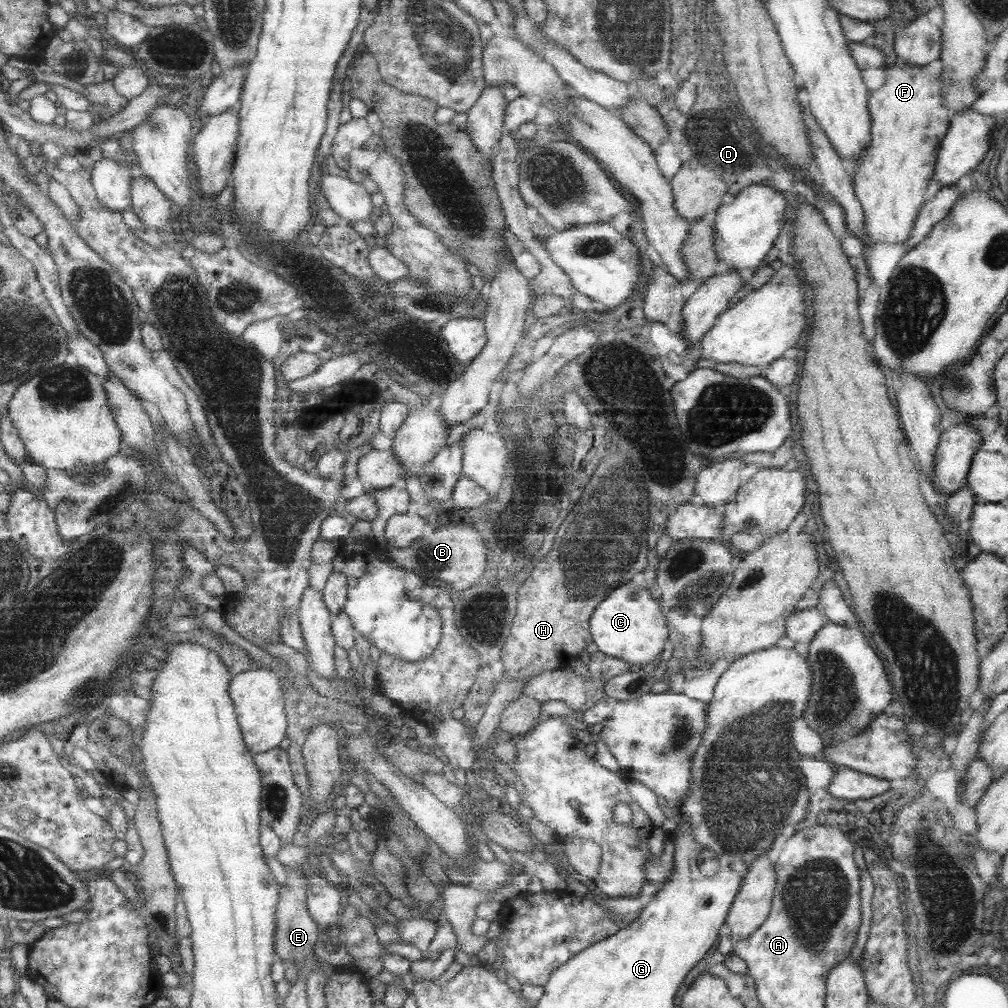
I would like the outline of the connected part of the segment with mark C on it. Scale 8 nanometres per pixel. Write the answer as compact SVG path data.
M628 582L612 591L592 613L589 631L594 644L600 652L619 658L629 666L646 666L660 657L665 641L670 638L670 626L662 610L655 592Z

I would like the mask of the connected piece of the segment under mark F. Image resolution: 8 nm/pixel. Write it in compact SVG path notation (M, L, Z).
M896 63L886 67L886 80L869 94L868 110L871 118L871 138L859 162L854 166L853 189L863 208L865 222L864 244L904 243L910 236L916 215L924 204L924 192L932 180L941 140L948 125L948 110L943 107L940 76L924 72L913 64Z

